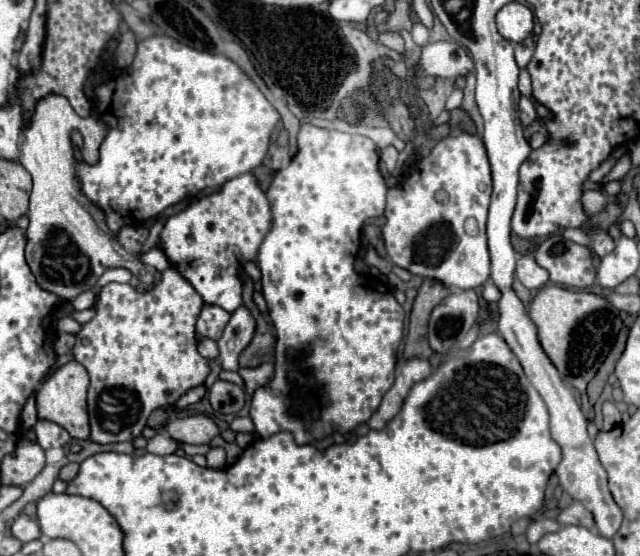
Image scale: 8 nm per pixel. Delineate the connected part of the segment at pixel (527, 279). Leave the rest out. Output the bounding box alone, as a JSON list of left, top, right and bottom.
[516,255,548,291]

